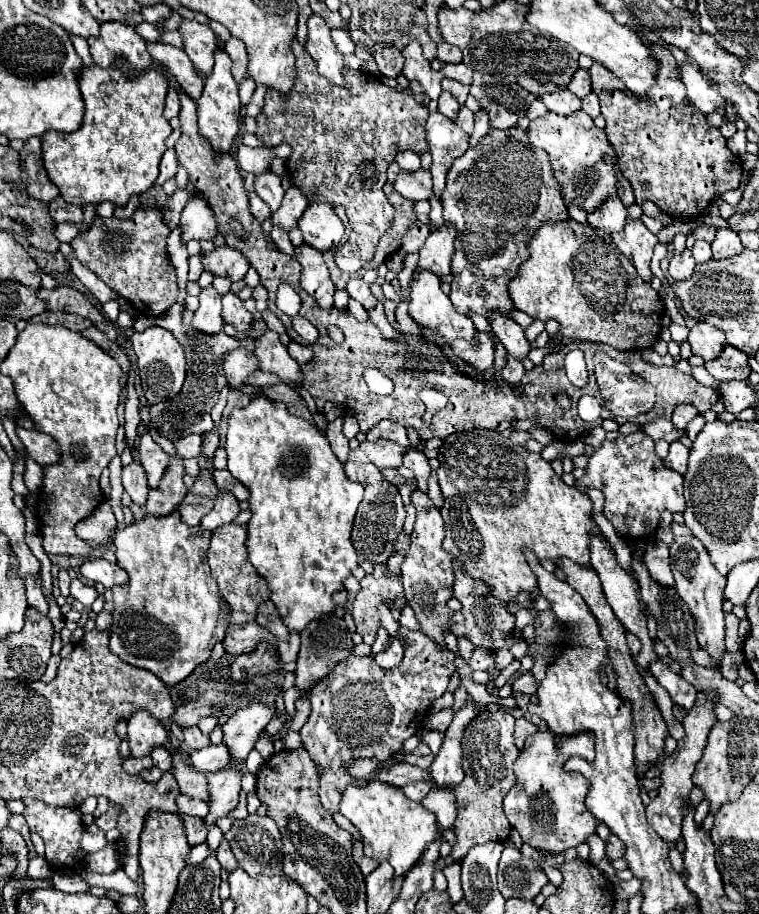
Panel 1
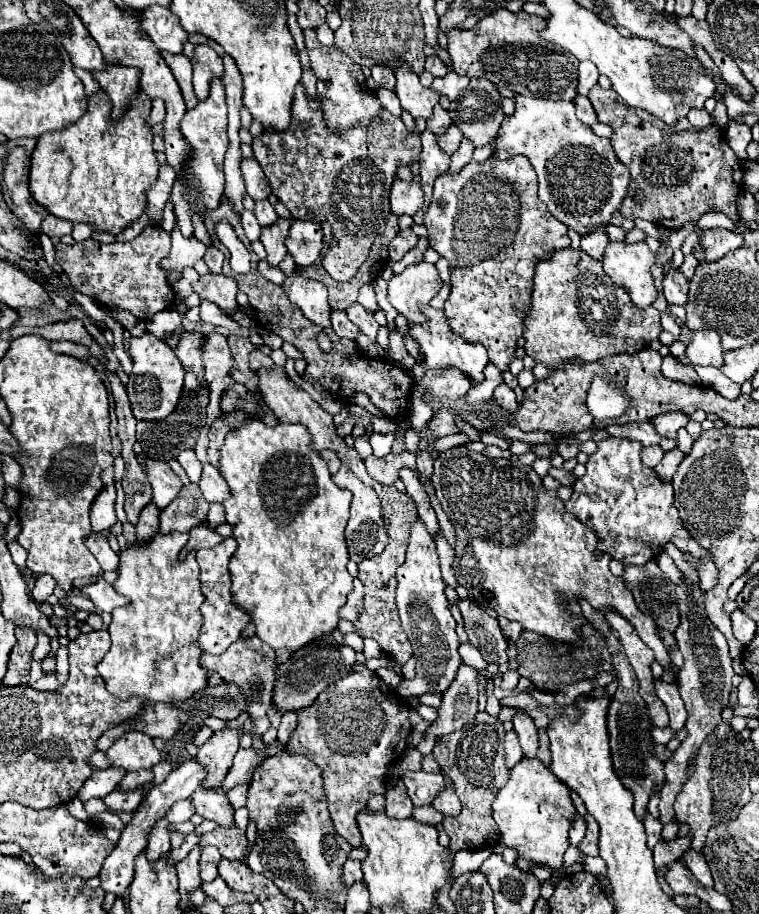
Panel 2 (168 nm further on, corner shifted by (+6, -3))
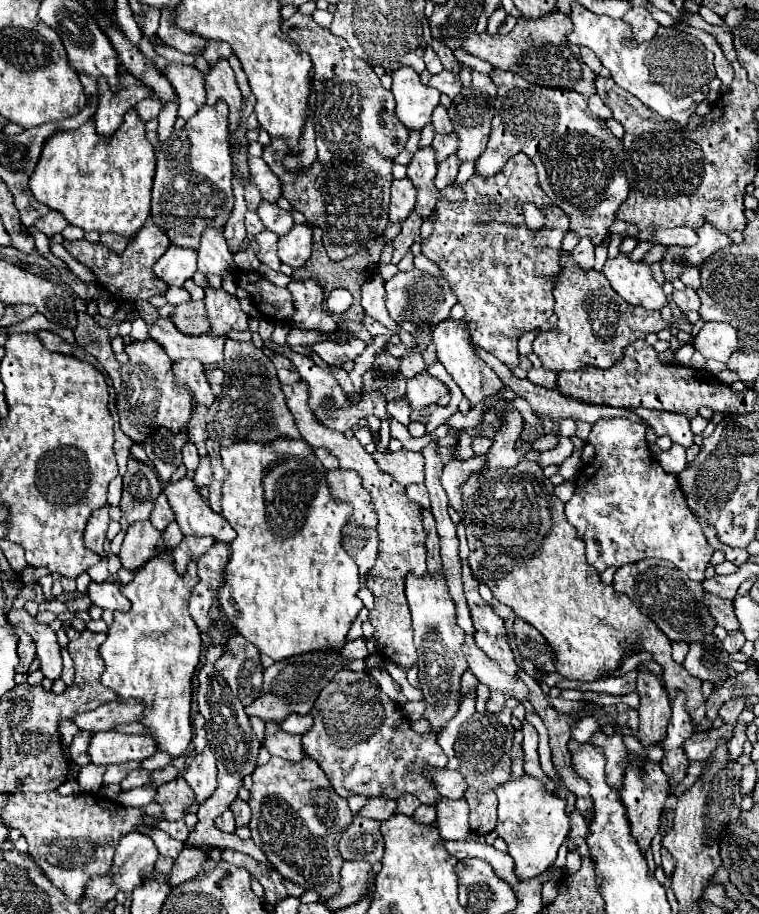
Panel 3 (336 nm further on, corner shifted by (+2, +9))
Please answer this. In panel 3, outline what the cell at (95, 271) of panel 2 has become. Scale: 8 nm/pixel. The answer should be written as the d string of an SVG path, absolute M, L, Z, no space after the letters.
M143 225L133 235L133 239L129 241L127 249L121 255L117 255L113 249L109 249L103 243L91 243L87 239L67 241L65 249L69 251L69 255L73 259L77 259L85 267L89 267L91 273L95 275L97 283L103 285L117 301L135 303L135 301L149 301L155 295L165 295L167 283L163 283L163 279L159 279L153 273L153 265L167 251L169 245L171 245L171 241L169 241L165 229L161 229L159 225Z

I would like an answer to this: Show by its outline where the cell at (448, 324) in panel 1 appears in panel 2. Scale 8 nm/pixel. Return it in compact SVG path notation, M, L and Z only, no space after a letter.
M423 307L423 313L429 317L429 321L423 323L423 325L411 325L409 333L421 345L421 353L425 357L427 369L459 369L459 371L463 371L471 379L473 387L479 385L485 379L483 369L487 367L487 351L485 351L485 347L467 343L465 339L455 335L451 331L443 311L437 311L433 307Z

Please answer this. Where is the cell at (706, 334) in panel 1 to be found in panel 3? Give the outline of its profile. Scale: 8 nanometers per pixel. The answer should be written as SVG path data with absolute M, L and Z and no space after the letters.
M703 323L701 331L693 339L693 345L705 359L727 363L739 347L737 329L729 323Z

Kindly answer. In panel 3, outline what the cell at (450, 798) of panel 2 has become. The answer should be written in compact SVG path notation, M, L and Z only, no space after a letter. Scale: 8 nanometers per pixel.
M439 799L437 801L437 829L447 841L461 841L469 837L469 805L465 799Z

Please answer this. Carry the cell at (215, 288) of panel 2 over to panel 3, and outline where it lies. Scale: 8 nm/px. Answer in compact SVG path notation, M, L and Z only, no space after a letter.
M205 289L205 309L215 335L227 335L229 329L247 329L247 313L243 313L239 299L223 289Z

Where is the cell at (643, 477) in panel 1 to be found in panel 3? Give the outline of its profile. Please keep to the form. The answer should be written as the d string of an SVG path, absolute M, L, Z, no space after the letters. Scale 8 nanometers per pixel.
M601 419L593 425L593 431L587 439L595 447L595 461L585 465L575 481L575 493L565 503L565 515L571 525L577 527L579 535L587 545L587 561L597 569L605 571L607 567L621 567L627 563L637 563L647 557L659 557L671 561L693 581L705 579L705 565L713 557L713 547L709 545L701 523L691 515L685 495L679 489L677 477L665 473L653 459L645 441L645 425L633 423L629 419Z

